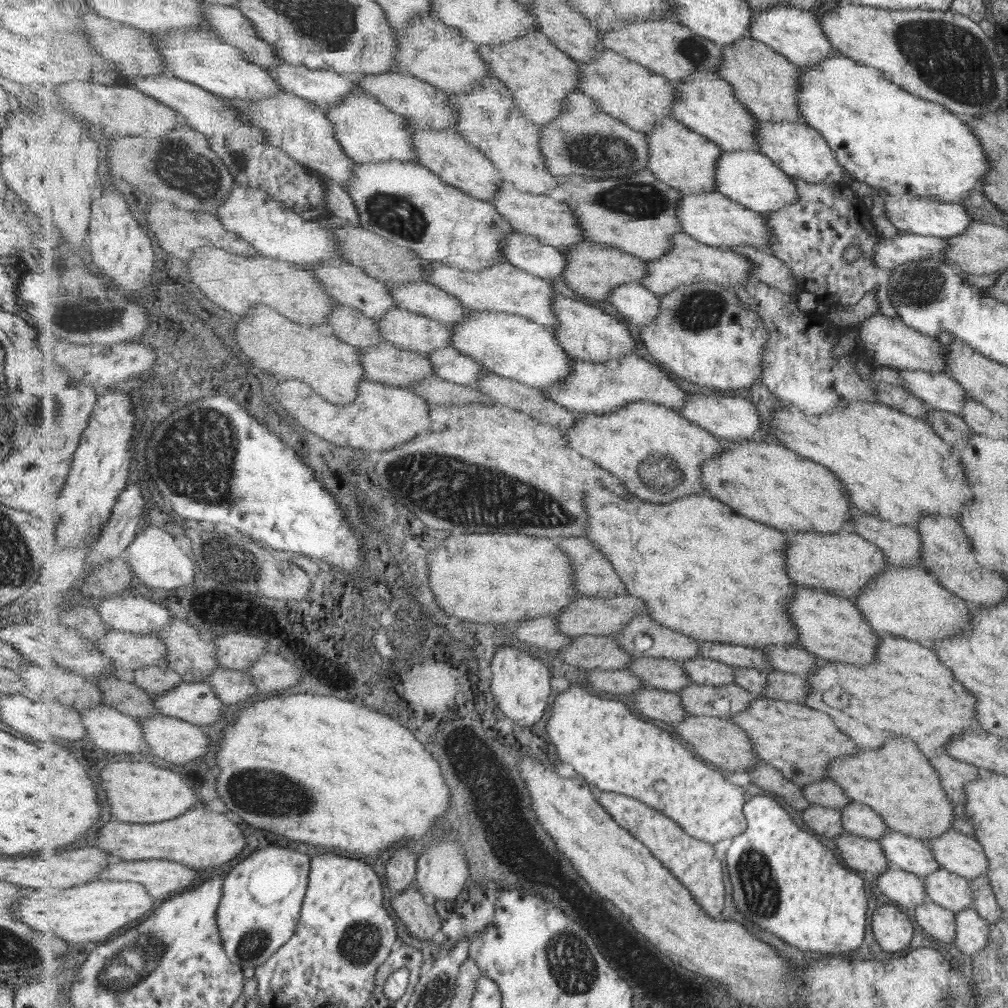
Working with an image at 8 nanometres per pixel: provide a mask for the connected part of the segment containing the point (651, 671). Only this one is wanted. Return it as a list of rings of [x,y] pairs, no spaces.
[[[641,656],[632,659],[627,670],[631,670],[635,676],[641,678],[645,686],[676,693],[682,692],[693,682],[683,665],[657,657]]]

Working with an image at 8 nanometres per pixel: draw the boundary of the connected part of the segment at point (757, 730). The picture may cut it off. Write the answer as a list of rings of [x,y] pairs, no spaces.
[[[755,698],[750,708],[731,720],[750,734],[763,762],[778,768],[789,780],[802,787],[829,779],[828,768],[836,758],[853,756],[864,749],[851,736],[843,734],[829,714],[805,704]]]

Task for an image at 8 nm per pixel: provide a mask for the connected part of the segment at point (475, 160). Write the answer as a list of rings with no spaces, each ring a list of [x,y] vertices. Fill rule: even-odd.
[[[413,129],[418,162],[437,173],[446,183],[459,187],[481,201],[495,201],[500,184],[493,161],[457,130]]]

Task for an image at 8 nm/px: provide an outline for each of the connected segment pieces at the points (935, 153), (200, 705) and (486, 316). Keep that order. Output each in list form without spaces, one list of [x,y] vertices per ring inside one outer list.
[[[836,51],[834,56],[830,56],[820,64],[810,64],[809,66],[801,66],[803,74],[800,76],[802,82],[802,90],[798,94],[799,110],[804,116],[805,122],[816,128],[831,145],[831,148],[836,152],[839,164],[846,168],[850,176],[859,182],[865,182],[875,190],[885,190],[889,195],[909,194],[910,196],[924,196],[925,198],[932,198],[939,202],[951,202],[961,204],[969,196],[971,190],[981,186],[982,178],[988,174],[989,164],[987,164],[987,157],[980,145],[980,140],[970,131],[970,128],[965,124],[965,120],[958,115],[954,115],[939,103],[929,102],[927,99],[919,98],[917,95],[907,93],[895,84],[887,81],[883,77],[881,69],[865,66],[863,63],[857,62],[849,58],[839,51]]]
[[[187,682],[155,695],[154,701],[161,715],[177,717],[199,726],[213,726],[223,720],[225,704],[209,682]]]
[[[468,311],[464,320],[450,328],[454,336],[452,345],[476,358],[488,372],[527,380],[527,385],[541,390],[559,385],[573,373],[572,358],[560,343],[554,327],[507,312]]]

